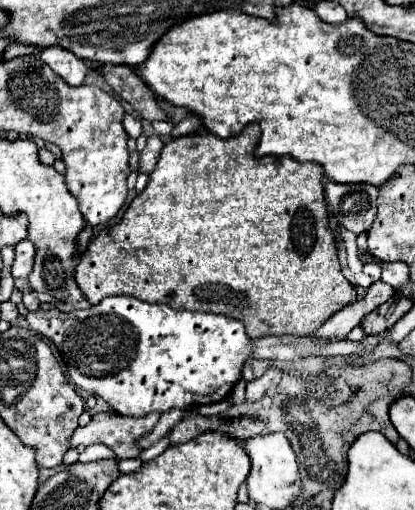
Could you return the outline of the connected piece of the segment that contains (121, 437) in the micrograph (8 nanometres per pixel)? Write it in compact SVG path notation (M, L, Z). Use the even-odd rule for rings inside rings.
M150 412L142 418L126 418L120 414L94 414L86 426L78 426L76 432L70 436L70 448L76 446L92 446L92 444L106 444L116 452L118 458L138 458L142 448L138 440L152 432L158 424L160 414Z

